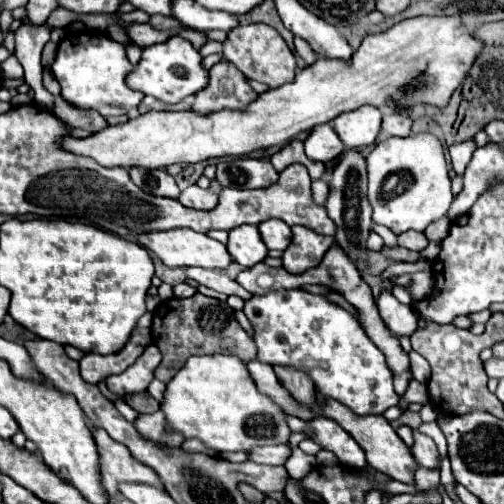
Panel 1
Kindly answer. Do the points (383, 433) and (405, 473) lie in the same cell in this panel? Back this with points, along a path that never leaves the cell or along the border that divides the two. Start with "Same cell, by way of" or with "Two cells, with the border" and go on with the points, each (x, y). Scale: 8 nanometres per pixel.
Same cell, by way of (397, 474)

